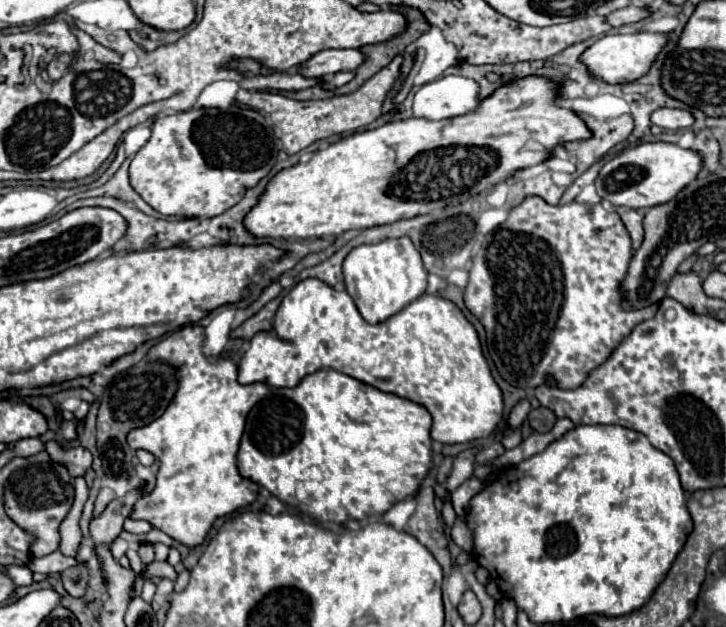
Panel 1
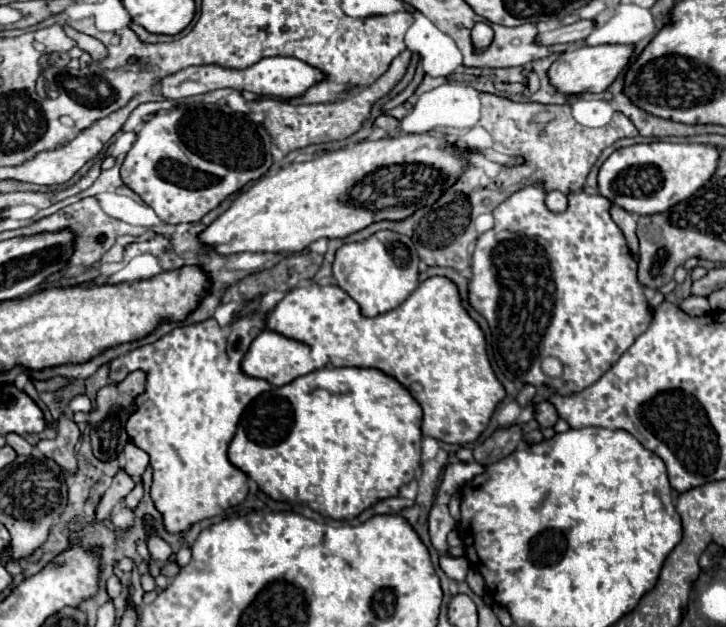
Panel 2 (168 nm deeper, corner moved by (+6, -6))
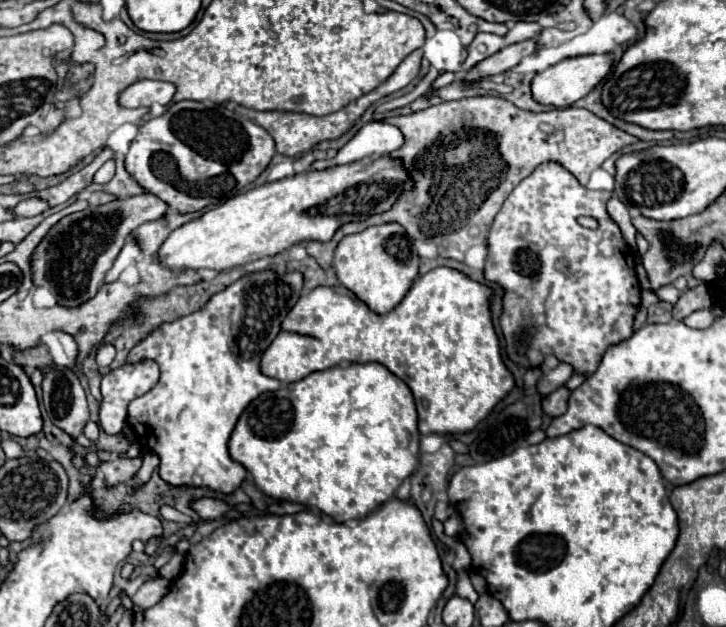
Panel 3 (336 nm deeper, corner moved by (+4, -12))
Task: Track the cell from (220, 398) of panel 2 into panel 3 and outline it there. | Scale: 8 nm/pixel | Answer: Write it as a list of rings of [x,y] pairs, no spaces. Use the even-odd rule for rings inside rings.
[[[272,268],[250,272],[224,290],[216,292],[204,308],[174,322],[160,324],[130,350],[128,362],[150,358],[160,366],[160,380],[156,386],[130,402],[128,424],[134,432],[134,438],[146,450],[160,456],[162,480],[172,486],[208,486],[214,492],[228,494],[236,490],[246,478],[246,468],[228,454],[228,438],[238,422],[238,416],[254,398],[258,398],[262,392],[278,390],[282,386],[280,380],[262,374],[260,358],[282,330],[282,320],[286,318],[288,310],[292,310],[302,296],[302,286],[304,274],[296,270],[286,274],[278,274]]]

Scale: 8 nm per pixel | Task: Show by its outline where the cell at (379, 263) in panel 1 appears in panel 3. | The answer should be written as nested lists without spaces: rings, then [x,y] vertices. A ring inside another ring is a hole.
[[[386,222],[380,226],[370,226],[358,234],[344,236],[338,242],[336,252],[334,252],[334,270],[336,270],[338,280],[346,288],[350,288],[362,302],[366,302],[370,306],[370,310],[374,310],[376,314],[386,314],[386,312],[390,312],[390,308],[394,308],[398,304],[398,300],[402,300],[402,296],[410,290],[410,284],[418,276],[418,254],[414,250],[412,240],[406,234],[406,230],[396,222]]]

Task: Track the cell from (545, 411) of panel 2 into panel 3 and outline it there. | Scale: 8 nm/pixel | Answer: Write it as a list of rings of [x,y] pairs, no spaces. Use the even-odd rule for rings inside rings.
[[[560,386],[556,388],[552,394],[548,394],[542,402],[542,408],[548,416],[556,418],[556,416],[562,416],[568,408],[568,398],[570,398],[570,390],[566,386]]]

